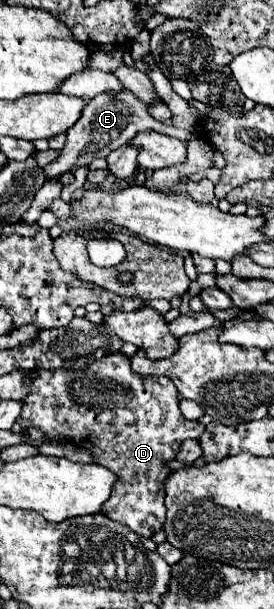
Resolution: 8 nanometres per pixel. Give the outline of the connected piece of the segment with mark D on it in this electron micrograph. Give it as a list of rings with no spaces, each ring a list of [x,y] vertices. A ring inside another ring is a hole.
[[[110,353],[102,359],[92,361],[80,369],[34,369],[30,371],[30,393],[22,399],[24,409],[18,417],[22,429],[40,429],[44,441],[72,441],[76,447],[82,447],[92,453],[92,461],[104,465],[116,473],[116,483],[108,501],[102,505],[102,513],[128,525],[136,535],[152,537],[164,525],[164,479],[168,477],[168,461],[174,461],[184,439],[198,439],[204,433],[204,425],[188,421],[182,417],[178,407],[178,393],[168,377],[136,377],[130,369],[130,359],[122,353]]]

